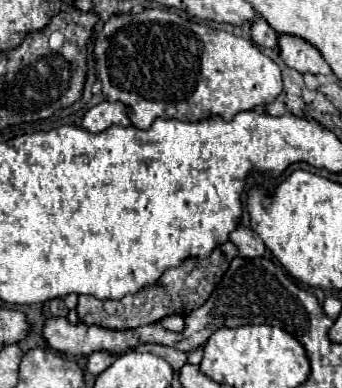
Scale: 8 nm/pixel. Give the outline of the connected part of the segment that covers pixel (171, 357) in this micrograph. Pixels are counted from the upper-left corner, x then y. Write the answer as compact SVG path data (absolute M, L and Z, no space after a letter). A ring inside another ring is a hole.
M147 344L147 346L139 346L135 350L147 350L147 352L153 352L161 358L165 358L175 372L179 372L189 360L187 360L187 354L181 352L181 350L175 350L175 348L169 348L169 346L161 346L161 344Z

